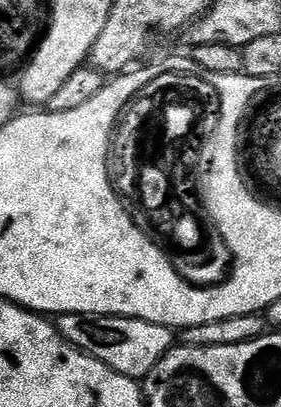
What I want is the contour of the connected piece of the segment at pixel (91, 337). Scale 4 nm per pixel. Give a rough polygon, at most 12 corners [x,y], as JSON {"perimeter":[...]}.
{"perimeter":[[63,314],[70,344],[136,382],[177,344],[164,324]]}

